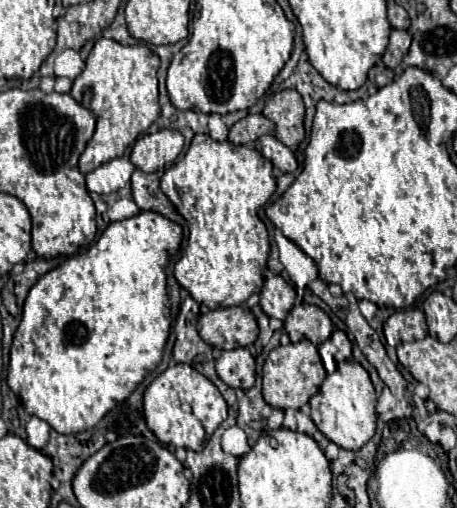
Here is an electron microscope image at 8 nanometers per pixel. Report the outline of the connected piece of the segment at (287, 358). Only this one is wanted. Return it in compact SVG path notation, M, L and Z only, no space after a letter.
M302 340L298 344L288 344L288 346L274 348L264 362L262 376L264 376L264 388L262 388L264 400L268 404L274 404L274 408L286 410L286 408L304 406L310 400L310 396L318 392L320 384L326 378L326 370L322 366L318 348L312 342Z

